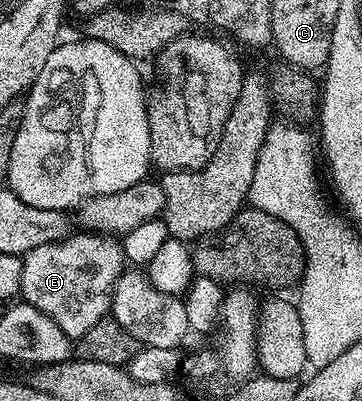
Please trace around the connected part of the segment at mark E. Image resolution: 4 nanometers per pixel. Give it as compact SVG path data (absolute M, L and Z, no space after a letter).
M78 232L78 237L66 241L50 239L46 245L35 245L29 254L21 257L21 292L24 304L34 305L43 315L47 315L64 331L70 339L82 337L95 323L99 323L110 312L113 291L126 264L122 246L112 236L100 232Z

